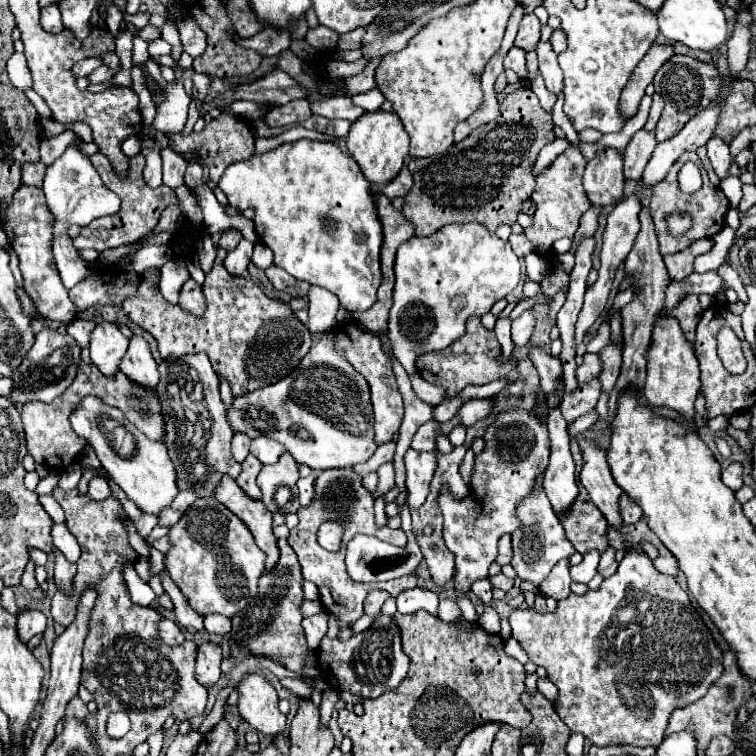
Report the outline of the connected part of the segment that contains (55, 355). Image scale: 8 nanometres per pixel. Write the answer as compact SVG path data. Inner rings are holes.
M49 327L39 331L35 335L35 343L31 351L25 353L21 365L13 371L13 391L9 395L13 405L19 407L19 405L25 405L27 401L51 403L55 397L59 397L75 377L77 365L81 361L79 353L81 353L81 347L77 345L77 341L73 341L73 337L61 335Z

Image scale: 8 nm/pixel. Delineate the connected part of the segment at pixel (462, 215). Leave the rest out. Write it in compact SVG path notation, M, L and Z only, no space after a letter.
M523 87L505 95L497 121L475 129L465 141L451 145L447 153L407 161L413 173L413 189L405 195L403 215L415 223L415 235L427 237L449 223L485 223L495 231L501 223L513 225L521 203L531 197L535 177L531 173L539 151L555 141L553 119L539 105L537 95Z

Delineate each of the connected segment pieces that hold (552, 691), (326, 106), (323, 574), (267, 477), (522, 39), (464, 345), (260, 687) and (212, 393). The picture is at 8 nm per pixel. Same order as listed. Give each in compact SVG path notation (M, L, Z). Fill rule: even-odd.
M539 677L539 679L537 679L537 689L539 689L549 701L553 701L553 699L557 697L557 687L555 687L547 677Z
M339 95L311 101L311 111L327 119L347 119L347 121L357 121L365 113L361 107L355 107L351 103L351 97L339 97Z
M327 469L327 471L323 471L315 481L313 503L309 507L299 509L299 525L291 531L289 545L293 547L293 551L299 557L303 577L319 587L321 605L327 609L327 613L331 613L337 619L337 623L339 623L337 639L341 639L341 641L347 641L353 635L351 623L355 623L363 615L363 601L371 589L383 589L391 597L397 597L401 591L417 586L416 574L381 583L355 583L355 581L351 581L351 577L345 571L345 545L357 533L373 535L373 537L383 539L385 543L391 543L397 547L407 545L407 537L401 529L389 529L389 527L377 529L375 519L373 519L373 497L361 485L361 477L353 469ZM327 519L345 519L347 521L343 543L341 543L341 549L337 553L329 553L317 543L317 529Z
M285 451L277 463L273 465L263 465L263 469L259 471L257 477L257 485L263 491L263 503L273 511L281 511L281 507L275 501L275 491L285 485L293 491L293 497L289 501L289 513L295 513L299 509L299 501L297 501L297 479L299 479L299 463L293 461L293 455L289 451Z
M527 13L521 19L515 45L521 47L521 49L525 49L525 51L533 51L535 45L537 45L537 41L539 41L539 31L541 31L541 23L535 17L535 13Z
M471 317L467 321L467 333L443 351L421 355L417 359L417 371L427 383L443 387L447 399L451 399L451 397L459 395L467 385L485 385L489 381L501 379L507 373L511 373L515 369L517 361L513 357L509 357L505 363L499 363L499 355L501 355L501 345L499 345L495 333L485 329L477 317Z
M245 673L237 683L239 715L259 733L279 735L287 717L277 709L277 691L257 673Z
M205 353L179 357L177 361L183 363L171 361L173 357L159 363L161 381L155 389L161 401L161 413L165 417L163 443L177 471L177 487L181 491L193 489L193 493L197 493L199 497L211 497L223 475L237 479L237 475L241 473L241 465L229 451L233 431L219 397L219 379Z

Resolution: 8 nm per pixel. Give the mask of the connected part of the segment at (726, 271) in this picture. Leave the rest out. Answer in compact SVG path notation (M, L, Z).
M721 265L721 269L719 269L719 273L721 273L721 277L725 281L726 287L735 289L737 291L737 295L739 295L739 301L747 301L747 293L745 293L745 289L743 289L743 283L739 281L739 279L735 279L735 271L729 267L729 265Z

